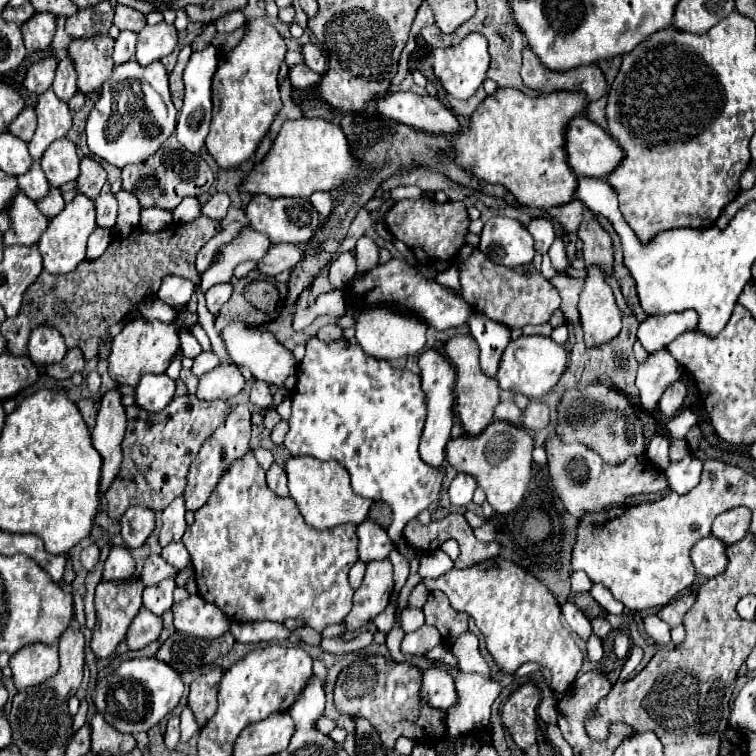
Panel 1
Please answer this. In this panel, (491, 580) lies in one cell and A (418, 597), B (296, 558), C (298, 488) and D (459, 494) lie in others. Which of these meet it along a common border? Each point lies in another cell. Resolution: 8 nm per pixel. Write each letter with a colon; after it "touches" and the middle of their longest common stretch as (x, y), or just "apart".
A: touches (425, 586)
B: apart
C: apart
D: apart

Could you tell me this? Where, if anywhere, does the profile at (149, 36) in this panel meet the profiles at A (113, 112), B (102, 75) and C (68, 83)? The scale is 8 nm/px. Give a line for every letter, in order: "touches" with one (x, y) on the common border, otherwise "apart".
A: touches (145, 65)
B: apart
C: apart

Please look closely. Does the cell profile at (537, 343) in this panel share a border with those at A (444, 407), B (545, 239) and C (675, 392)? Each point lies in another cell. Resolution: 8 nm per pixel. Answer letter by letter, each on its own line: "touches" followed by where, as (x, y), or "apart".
A: apart
B: apart
C: apart

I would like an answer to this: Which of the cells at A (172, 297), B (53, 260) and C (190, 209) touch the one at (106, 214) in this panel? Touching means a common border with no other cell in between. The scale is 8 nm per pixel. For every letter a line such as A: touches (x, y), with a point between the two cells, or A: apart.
A: apart
B: touches (95, 213)
C: apart

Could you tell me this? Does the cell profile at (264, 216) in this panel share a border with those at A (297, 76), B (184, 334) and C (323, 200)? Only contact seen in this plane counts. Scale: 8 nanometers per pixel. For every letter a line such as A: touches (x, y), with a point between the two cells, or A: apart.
A: apart
B: apart
C: touches (315, 208)

